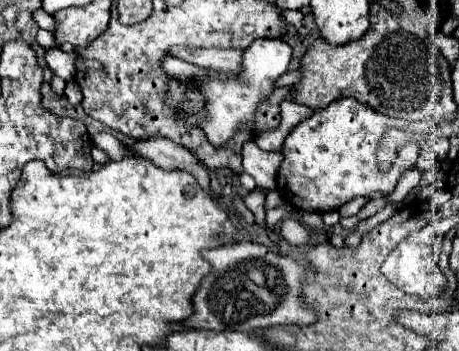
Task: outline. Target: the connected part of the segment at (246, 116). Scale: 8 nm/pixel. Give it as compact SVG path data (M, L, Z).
M259 38L247 50L243 50L243 70L241 72L217 72L209 70L209 78L187 78L187 82L195 82L203 96L207 98L207 118L201 118L199 128L207 134L213 146L221 146L235 134L237 128L245 126L255 132L255 110L259 102L267 100L275 90L275 80L287 72L291 62L291 46L281 38Z

